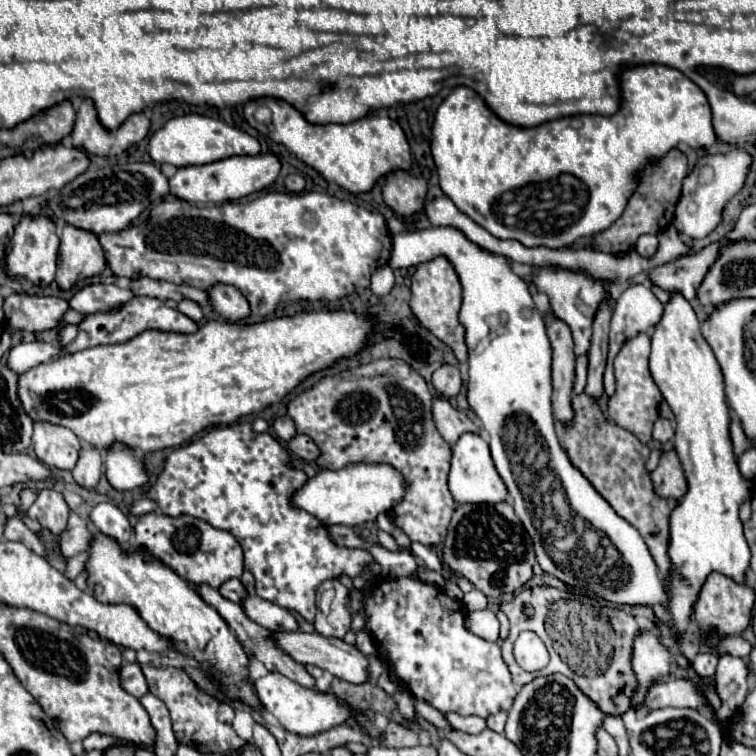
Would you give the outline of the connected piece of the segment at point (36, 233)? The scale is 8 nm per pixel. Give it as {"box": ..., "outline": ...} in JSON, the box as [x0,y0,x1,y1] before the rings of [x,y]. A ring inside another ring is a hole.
{"box":[5,217,59,287],"outline":[[[21,217],[19,225],[15,227],[15,235],[9,243],[7,255],[5,255],[7,273],[13,281],[25,277],[35,285],[47,287],[55,279],[57,251],[59,251],[59,237],[57,237],[55,225],[53,225],[53,221],[49,221],[49,217]]]}

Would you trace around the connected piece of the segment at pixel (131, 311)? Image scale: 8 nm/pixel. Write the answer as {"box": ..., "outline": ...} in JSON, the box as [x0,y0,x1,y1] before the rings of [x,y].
{"box":[59,297,197,353],"outline":[[[135,297],[121,309],[115,309],[111,313],[95,313],[87,315],[87,319],[81,325],[63,325],[59,329],[59,345],[63,347],[63,353],[75,353],[87,347],[105,345],[105,343],[125,343],[133,339],[135,335],[143,333],[145,329],[157,329],[157,331],[169,331],[169,333],[185,333],[193,335],[197,333],[197,323],[193,323],[183,313],[169,309],[163,301],[151,299],[151,297]]]}

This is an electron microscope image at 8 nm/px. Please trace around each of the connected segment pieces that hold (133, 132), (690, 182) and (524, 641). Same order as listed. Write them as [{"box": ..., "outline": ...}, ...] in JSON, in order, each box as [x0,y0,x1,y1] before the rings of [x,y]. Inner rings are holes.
[{"box":[71,101,149,157],"outline":[[[81,101],[71,133],[71,145],[97,157],[115,157],[141,143],[149,133],[149,119],[143,113],[131,115],[117,131],[107,131],[97,121],[91,101]]]},{"box":[673,151,751,239],"outline":[[[731,151],[727,155],[711,155],[701,159],[701,163],[707,163],[709,167],[713,167],[713,181],[709,183],[699,183],[699,175],[687,175],[687,179],[683,181],[683,195],[675,207],[675,221],[673,225],[677,227],[679,233],[687,233],[693,239],[703,239],[707,237],[721,221],[721,213],[725,203],[743,187],[745,177],[747,177],[747,169],[751,165],[751,155],[745,151]]]},{"box":[513,631,549,671],"outline":[[[523,631],[513,647],[517,663],[525,671],[539,671],[549,663],[549,653],[543,645],[543,641],[533,631]]]}]

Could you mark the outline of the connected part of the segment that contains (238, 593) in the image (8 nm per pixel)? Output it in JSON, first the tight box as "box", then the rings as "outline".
{"box":[219,579,247,603],"outline":[[[241,579],[227,581],[225,585],[221,585],[219,593],[221,593],[225,599],[233,601],[233,603],[241,603],[241,601],[247,597],[247,589],[245,589],[245,585],[241,583]]]}

